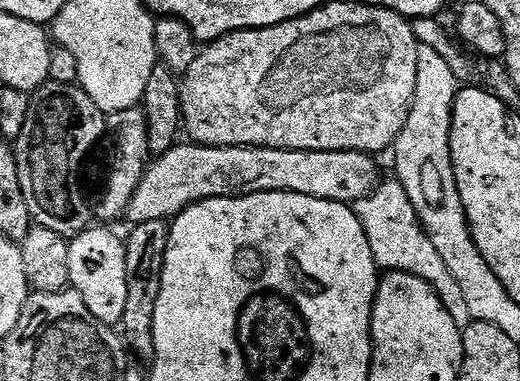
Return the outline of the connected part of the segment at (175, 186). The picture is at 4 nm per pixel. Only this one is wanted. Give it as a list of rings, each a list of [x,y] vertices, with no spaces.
[[[185,142],[174,145],[164,154],[155,157],[145,169],[138,188],[128,205],[127,221],[136,225],[147,220],[167,221],[186,207],[212,198],[240,197],[258,192],[298,192],[302,196],[314,196],[318,200],[354,204],[367,198],[376,189],[382,175],[376,171],[377,159],[357,150],[342,152],[314,152],[313,150],[283,150],[269,146],[202,146]]]

